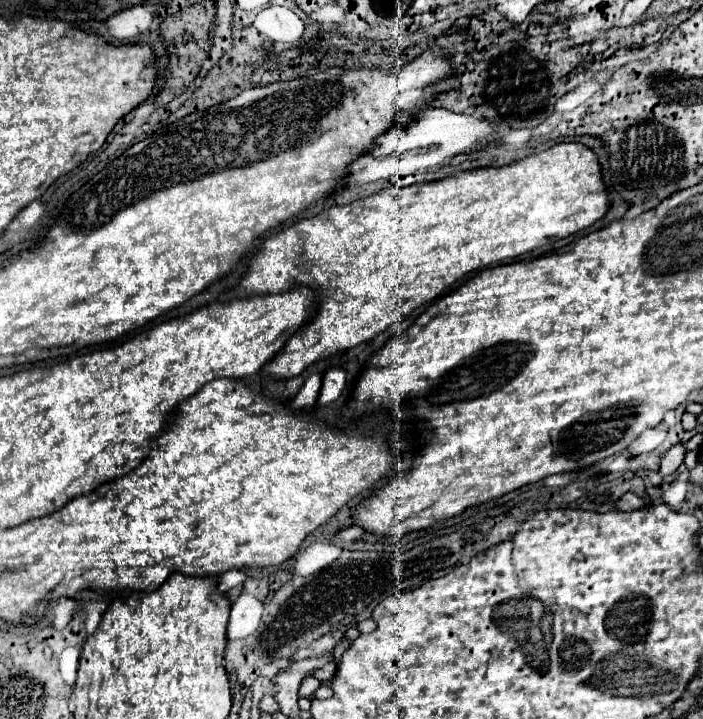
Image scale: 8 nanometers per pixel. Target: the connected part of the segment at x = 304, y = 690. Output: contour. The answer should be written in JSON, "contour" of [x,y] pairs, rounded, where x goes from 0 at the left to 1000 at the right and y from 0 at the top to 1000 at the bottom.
{"contour":[[[437,940],[431,949],[428,949],[428,957],[425,957],[425,968],[434,968],[434,971],[440,971],[440,968],[445,968],[448,965],[448,960],[454,957],[454,946],[448,943],[448,940]]]}

